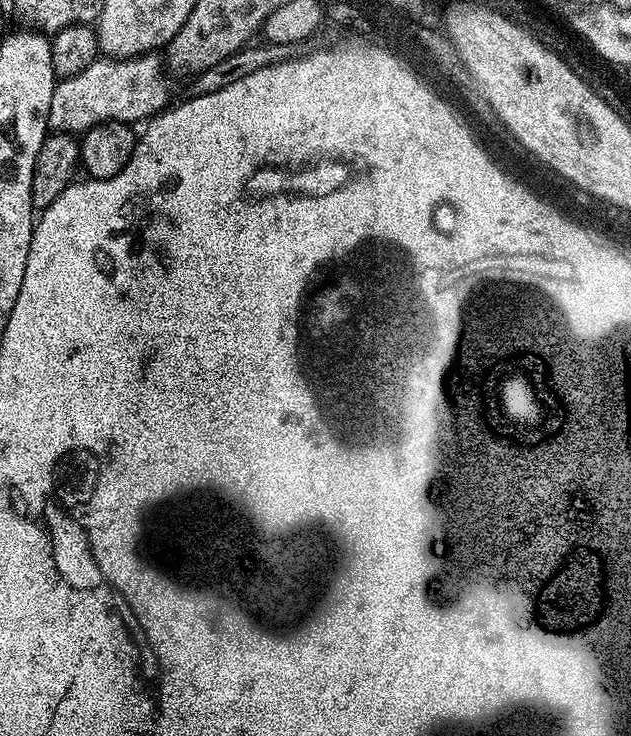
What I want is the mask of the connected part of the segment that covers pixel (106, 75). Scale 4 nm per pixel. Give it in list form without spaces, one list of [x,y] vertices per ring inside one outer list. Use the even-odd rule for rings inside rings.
[[[145,54],[142,56],[128,56],[124,60],[115,58],[97,58],[82,74],[63,77],[54,90],[54,98],[50,98],[50,114],[48,127],[57,133],[83,134],[88,129],[107,120],[117,120],[123,124],[135,125],[136,120],[147,121],[169,107],[168,80],[169,73],[166,64],[159,55]]]

